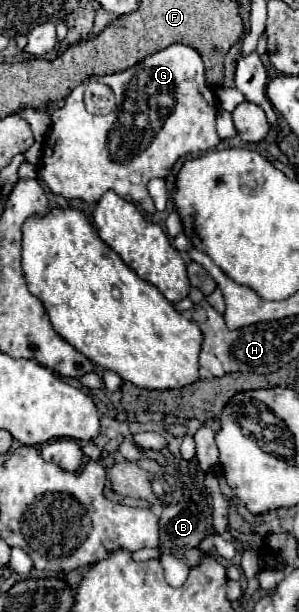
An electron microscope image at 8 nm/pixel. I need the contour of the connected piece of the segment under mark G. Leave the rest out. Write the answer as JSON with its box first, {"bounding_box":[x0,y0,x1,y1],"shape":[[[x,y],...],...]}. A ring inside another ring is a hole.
{"bounding_box":[39,44,221,212],"shape":[[[171,44],[147,56],[143,62],[129,70],[89,78],[107,84],[115,92],[117,108],[107,116],[93,116],[83,106],[85,84],[79,84],[67,98],[63,108],[51,114],[51,130],[43,142],[43,156],[39,176],[51,188],[51,192],[65,196],[67,200],[83,200],[97,204],[107,190],[115,190],[121,198],[139,204],[145,212],[155,212],[147,184],[151,178],[165,178],[173,164],[189,152],[205,152],[215,148],[221,138],[217,136],[217,100],[215,92],[205,82],[205,68],[201,54],[187,44]]]}

